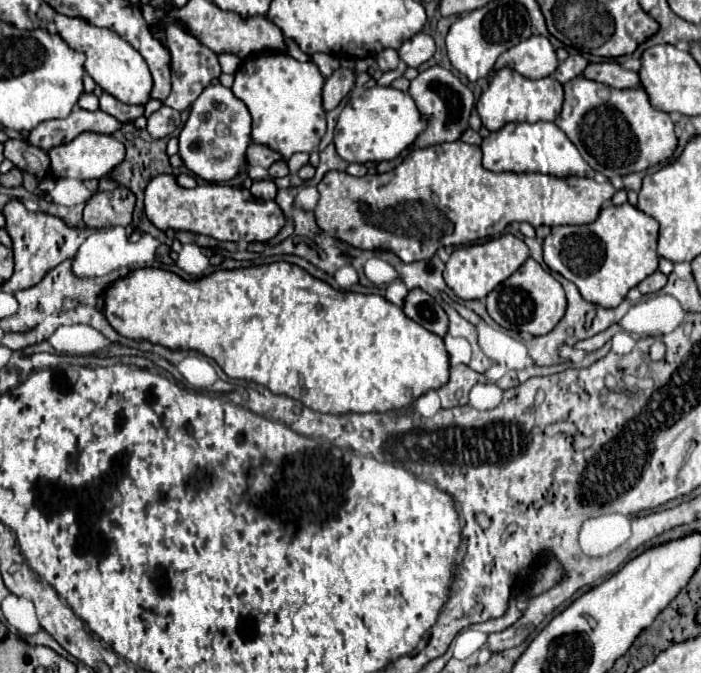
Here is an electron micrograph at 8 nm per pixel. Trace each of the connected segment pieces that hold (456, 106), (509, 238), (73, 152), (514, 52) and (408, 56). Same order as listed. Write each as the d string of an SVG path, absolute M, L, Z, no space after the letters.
M436 65L436 67L430 67L430 69L422 71L416 79L410 81L408 93L416 101L422 117L428 119L426 131L420 133L416 143L414 143L416 149L446 143L446 141L456 141L468 129L468 117L470 117L470 113L474 109L474 95L466 85L460 83L458 77L454 77L444 67Z
M502 235L498 239L492 239L480 245L468 245L468 247L456 249L446 263L444 281L460 299L482 301L494 287L498 287L504 279L508 279L514 271L518 271L526 259L528 259L526 243L514 235Z
M80 133L74 141L58 145L48 151L50 157L50 177L52 179L64 179L64 177L76 177L76 179L102 179L110 175L126 157L126 147L114 139L112 135L100 135L100 133Z
M534 35L518 43L516 47L504 51L498 57L494 69L510 67L528 79L542 79L542 77L552 75L558 69L558 65L560 63L558 63L556 49L552 47L552 43L542 35Z
M416 33L412 39L402 43L398 55L408 67L418 67L434 55L434 39L426 33Z

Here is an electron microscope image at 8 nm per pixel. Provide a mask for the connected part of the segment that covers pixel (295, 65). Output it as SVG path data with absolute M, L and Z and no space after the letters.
M258 53L246 57L240 63L232 91L240 101L246 103L252 115L252 139L272 147L274 151L282 153L288 159L298 151L310 153L326 133L326 111L322 109L322 85L324 77L320 75L314 63L300 63L286 53Z

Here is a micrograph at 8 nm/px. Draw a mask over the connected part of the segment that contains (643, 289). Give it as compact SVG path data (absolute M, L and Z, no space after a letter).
M656 271L656 273L652 273L650 277L646 277L646 279L638 285L638 291L640 291L642 295L658 293L664 285L666 285L666 275L664 275L664 273L660 273L660 271Z

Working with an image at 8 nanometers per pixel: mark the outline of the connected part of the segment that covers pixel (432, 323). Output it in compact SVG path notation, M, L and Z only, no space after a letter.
M412 289L404 301L404 313L428 329L430 333L436 333L444 337L448 333L448 315L446 311L422 289Z

